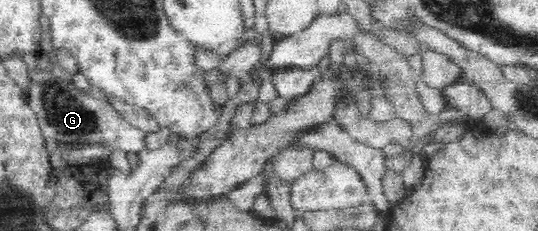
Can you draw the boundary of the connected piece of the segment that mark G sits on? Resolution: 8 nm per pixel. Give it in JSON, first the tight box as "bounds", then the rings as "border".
{"bounds":[28,68,148,153],"border":[[[40,68],[38,71],[30,70],[30,73],[31,91],[28,102],[36,113],[44,137],[48,136],[74,147],[98,144],[110,151],[124,150],[127,153],[139,153],[148,149],[147,132],[132,126],[111,104],[93,98],[88,92],[79,91],[75,85],[67,85],[68,82],[62,82]]]}

